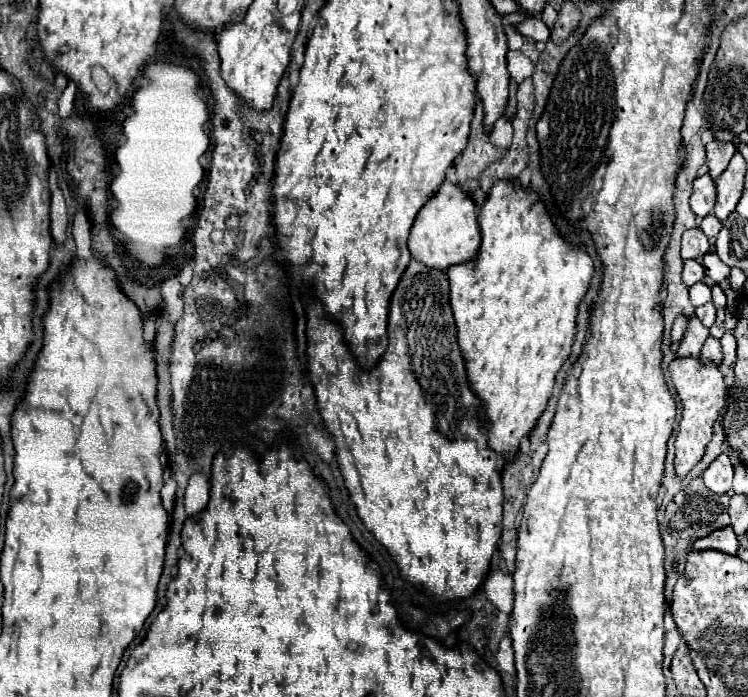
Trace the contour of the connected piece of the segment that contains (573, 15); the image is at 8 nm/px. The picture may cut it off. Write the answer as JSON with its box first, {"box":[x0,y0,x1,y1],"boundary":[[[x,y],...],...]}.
{"box":[552,2,582,44],"boundary":[[[564,2],[560,12],[558,12],[556,26],[552,30],[552,42],[562,44],[570,34],[574,34],[578,24],[580,24],[580,18],[582,18],[580,10],[572,2]]]}

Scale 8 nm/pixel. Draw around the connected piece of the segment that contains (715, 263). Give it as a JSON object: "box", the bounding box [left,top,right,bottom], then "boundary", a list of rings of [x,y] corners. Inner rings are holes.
{"box":[704,252,730,284],"boundary":[[[708,252],[704,256],[704,270],[706,270],[706,276],[710,276],[716,284],[726,280],[730,274],[730,268],[716,256],[716,252]]]}

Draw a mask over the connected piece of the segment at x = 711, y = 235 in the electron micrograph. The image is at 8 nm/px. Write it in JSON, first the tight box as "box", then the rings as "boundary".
{"box":[698,214,722,246],"boundary":[[[708,214],[702,222],[700,222],[700,226],[698,226],[706,236],[708,236],[708,240],[710,240],[710,244],[714,246],[714,242],[716,242],[716,236],[718,236],[718,232],[720,232],[720,228],[722,228],[722,222],[714,216],[714,214]]]}

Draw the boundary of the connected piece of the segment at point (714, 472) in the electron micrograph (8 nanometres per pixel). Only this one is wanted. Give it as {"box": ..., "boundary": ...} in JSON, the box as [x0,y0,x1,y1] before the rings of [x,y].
{"box":[702,452,732,494],"boundary":[[[722,452],[702,474],[704,484],[714,494],[724,494],[732,488],[732,464],[726,452]]]}

